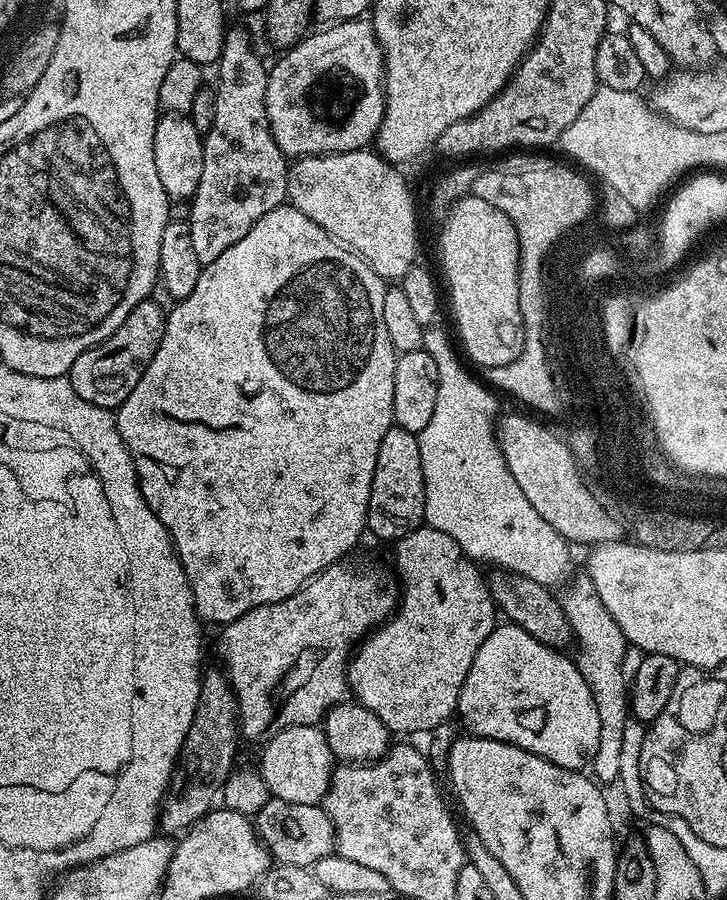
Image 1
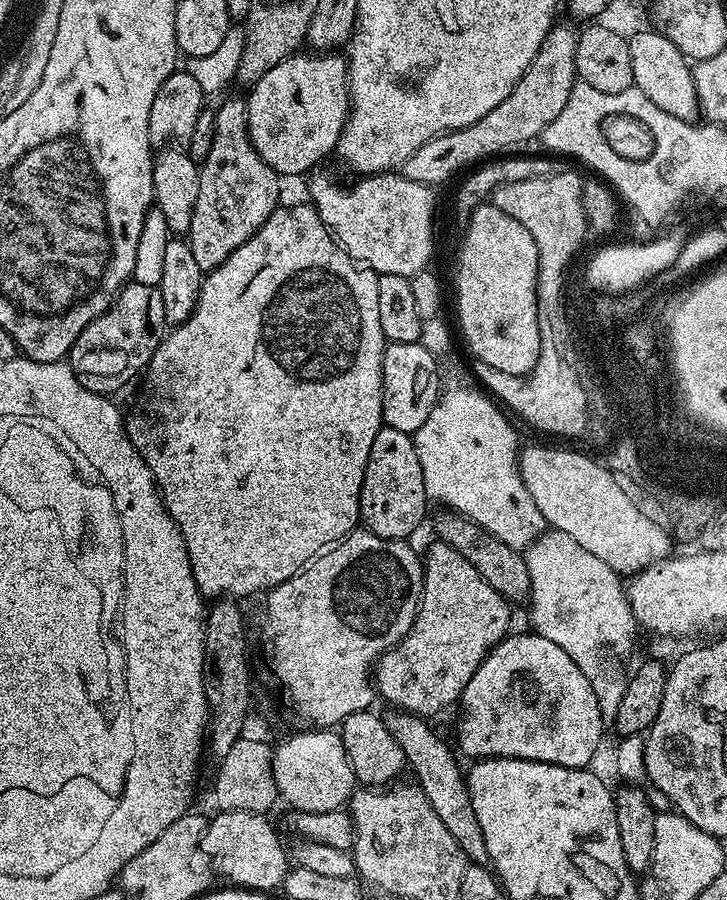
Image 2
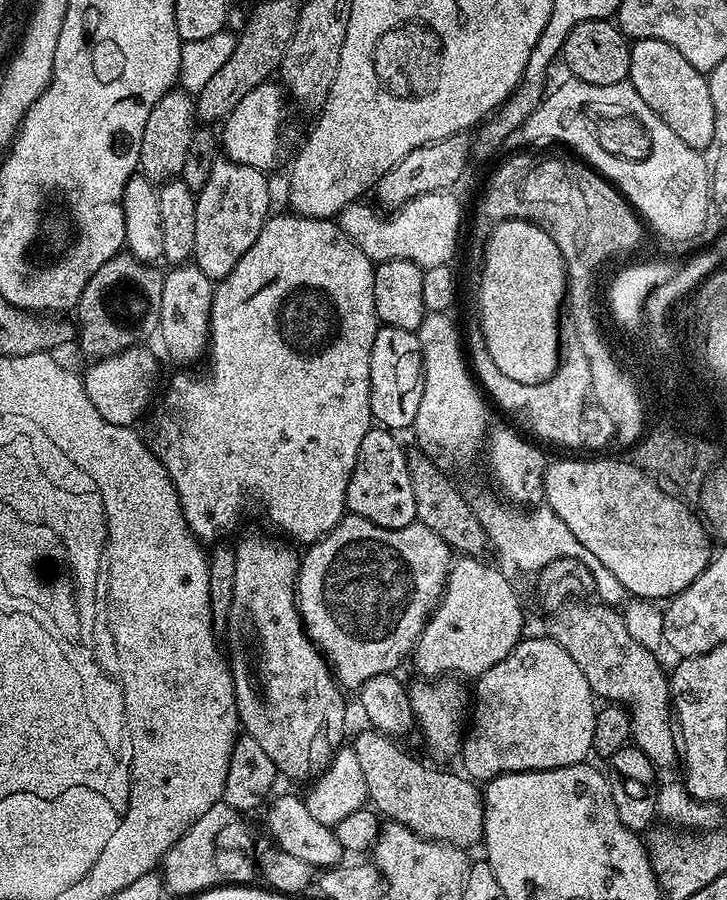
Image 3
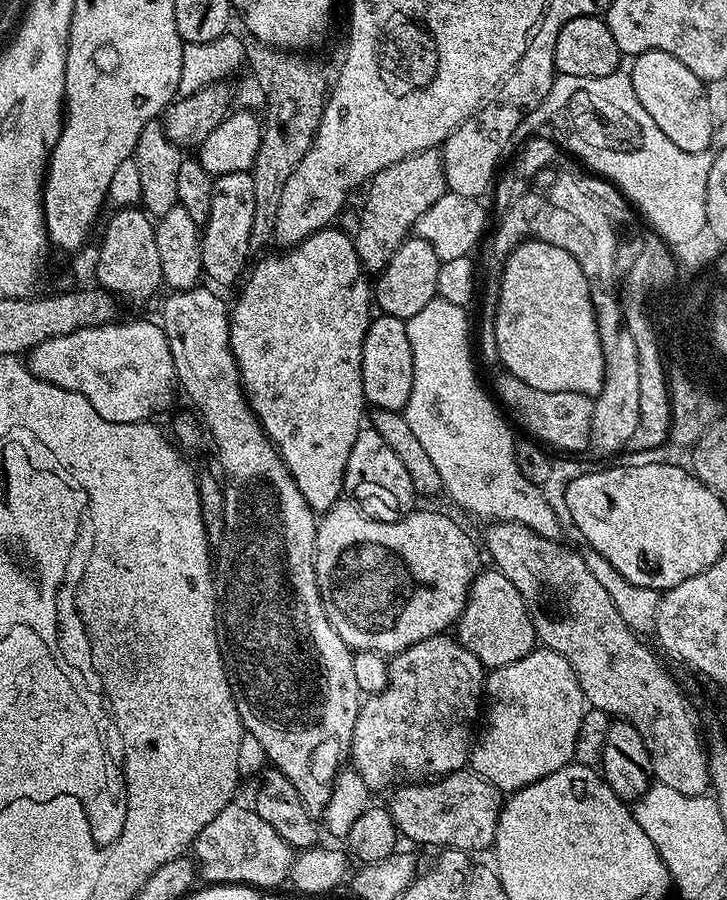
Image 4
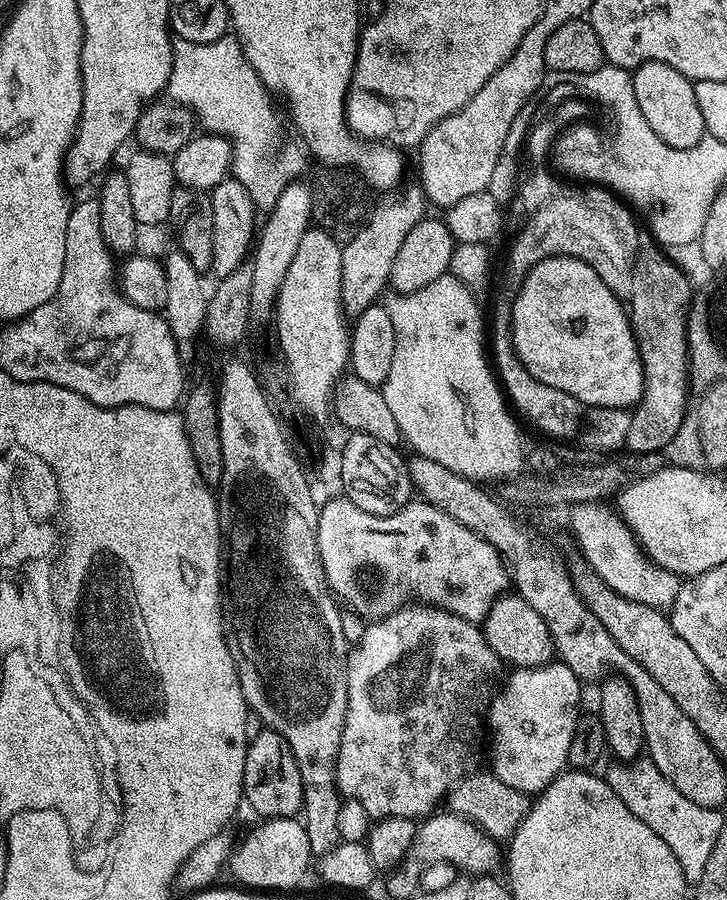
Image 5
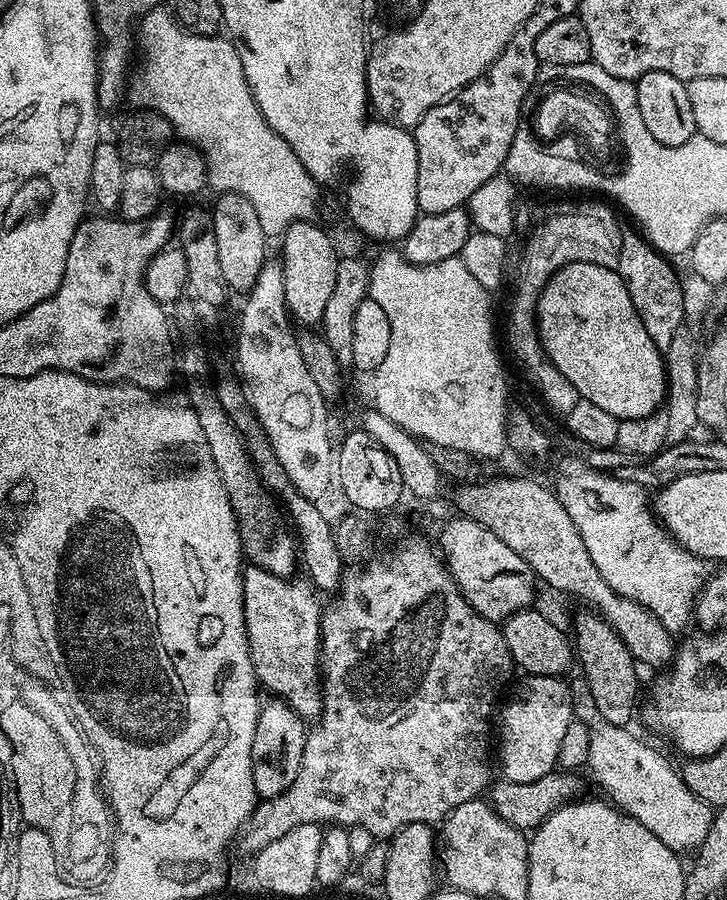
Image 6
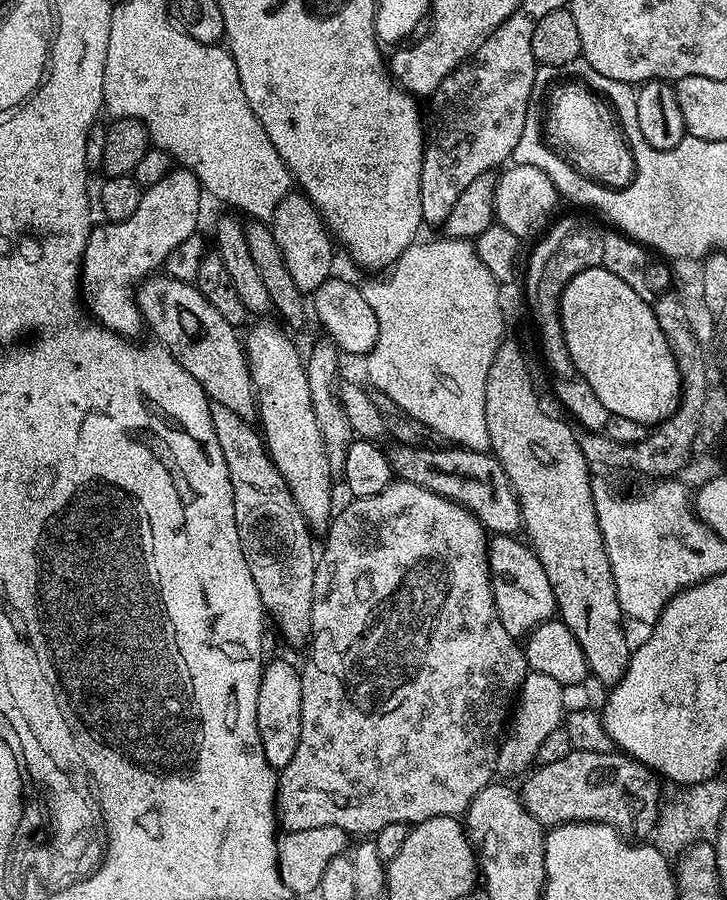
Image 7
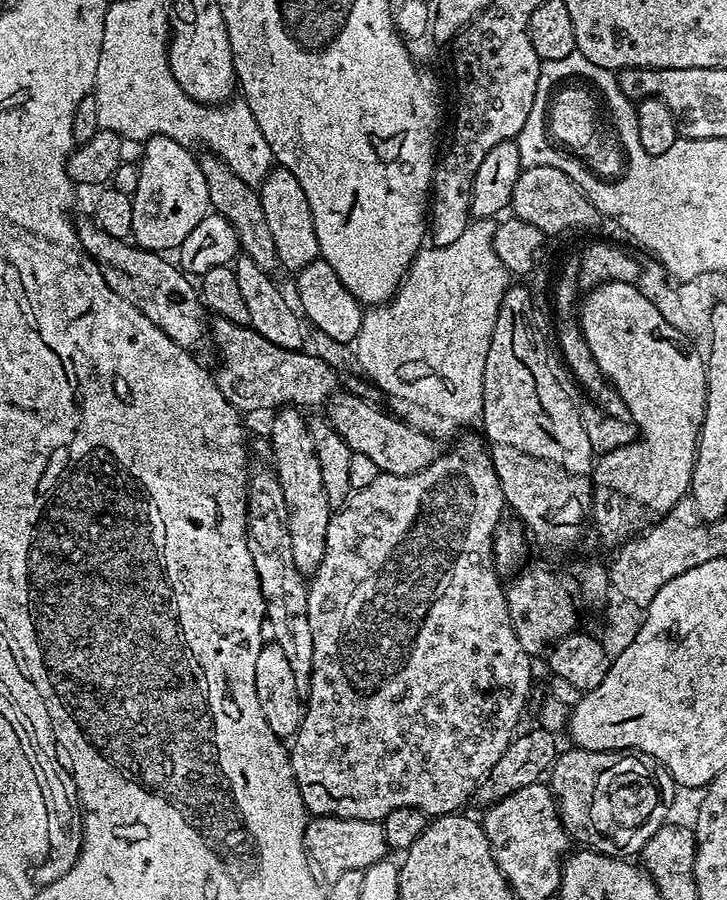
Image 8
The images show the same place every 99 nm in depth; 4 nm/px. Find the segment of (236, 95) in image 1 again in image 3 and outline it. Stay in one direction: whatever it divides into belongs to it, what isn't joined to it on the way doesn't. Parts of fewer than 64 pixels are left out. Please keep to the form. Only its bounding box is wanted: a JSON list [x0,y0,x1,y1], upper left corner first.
[194,158,272,282]

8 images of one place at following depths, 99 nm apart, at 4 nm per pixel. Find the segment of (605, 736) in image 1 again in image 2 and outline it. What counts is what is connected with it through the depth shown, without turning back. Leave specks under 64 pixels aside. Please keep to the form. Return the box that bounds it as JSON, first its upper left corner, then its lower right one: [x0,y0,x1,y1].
[523,530,638,722]

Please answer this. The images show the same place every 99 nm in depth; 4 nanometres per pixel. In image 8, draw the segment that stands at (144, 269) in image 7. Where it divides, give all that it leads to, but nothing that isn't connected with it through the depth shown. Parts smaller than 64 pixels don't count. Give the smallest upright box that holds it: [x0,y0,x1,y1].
[131,136,209,253]

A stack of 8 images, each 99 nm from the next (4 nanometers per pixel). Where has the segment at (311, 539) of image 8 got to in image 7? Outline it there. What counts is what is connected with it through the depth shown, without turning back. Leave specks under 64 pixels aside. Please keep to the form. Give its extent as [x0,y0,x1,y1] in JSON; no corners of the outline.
[243,318,334,534]

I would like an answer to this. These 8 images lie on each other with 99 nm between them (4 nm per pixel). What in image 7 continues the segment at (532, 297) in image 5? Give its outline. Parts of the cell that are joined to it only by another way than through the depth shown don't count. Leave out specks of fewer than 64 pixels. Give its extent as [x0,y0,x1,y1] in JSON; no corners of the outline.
[560,266,680,426]

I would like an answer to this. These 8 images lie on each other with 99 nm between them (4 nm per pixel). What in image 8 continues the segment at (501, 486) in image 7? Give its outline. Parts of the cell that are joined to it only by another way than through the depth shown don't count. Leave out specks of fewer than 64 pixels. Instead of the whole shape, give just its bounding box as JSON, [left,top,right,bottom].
[326,390,442,474]

